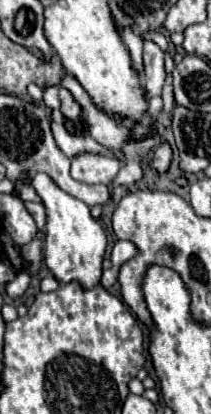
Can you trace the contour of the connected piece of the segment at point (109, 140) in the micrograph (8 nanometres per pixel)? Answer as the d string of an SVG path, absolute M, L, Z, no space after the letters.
M61 75L59 87L65 87L67 91L71 91L75 101L81 105L85 113L85 133L105 147L119 149L119 143L123 143L123 129L117 125L115 119L111 119L91 103L87 91L79 85L79 81L71 75Z

